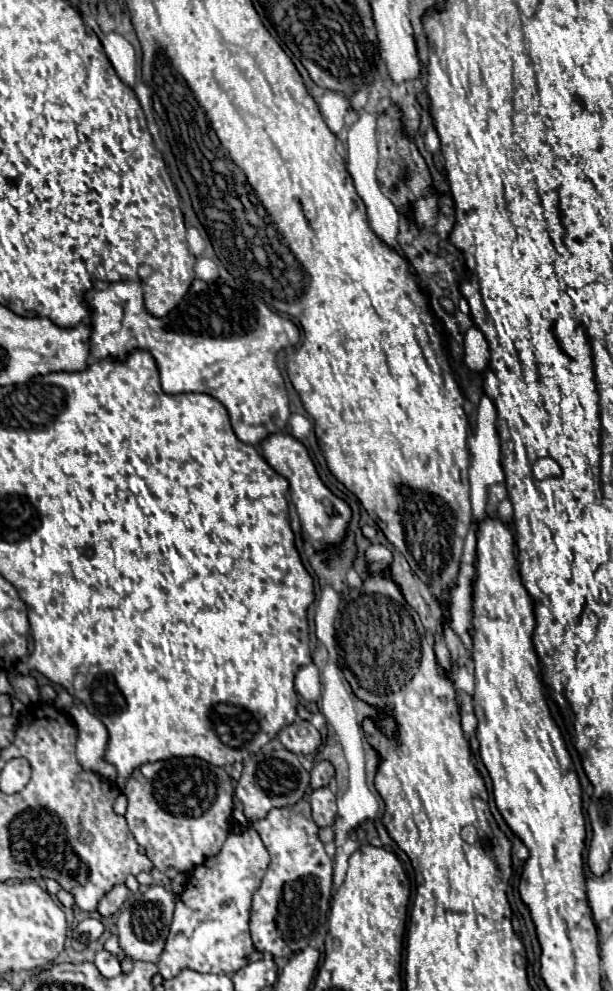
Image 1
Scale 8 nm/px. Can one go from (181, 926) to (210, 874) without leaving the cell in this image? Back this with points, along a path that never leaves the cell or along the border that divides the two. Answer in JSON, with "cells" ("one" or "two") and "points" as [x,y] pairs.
{"cells":"one","points":[[187,926],[201,915],[206,905],[207,884]]}

